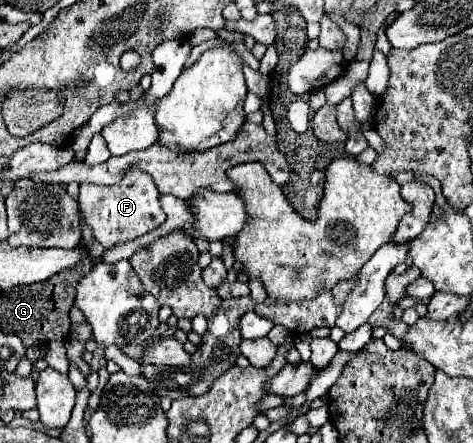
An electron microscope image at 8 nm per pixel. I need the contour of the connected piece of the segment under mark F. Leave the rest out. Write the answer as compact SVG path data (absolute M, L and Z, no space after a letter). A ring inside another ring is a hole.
M130 168L120 180L120 184L114 184L114 186L82 184L78 204L84 216L84 222L92 228L94 238L104 246L104 250L108 250L118 242L130 242L164 224L166 214L160 208L158 196L160 192L154 180L140 168Z

